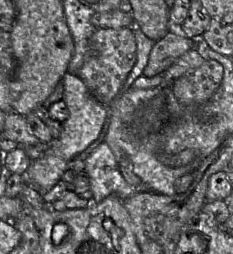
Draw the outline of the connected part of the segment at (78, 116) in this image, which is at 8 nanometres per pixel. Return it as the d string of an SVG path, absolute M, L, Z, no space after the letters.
M67 72L62 77L62 83L62 100L67 106L69 116L62 123L63 128L60 137L48 143L51 145L48 155L32 161L25 175L29 184L34 184L41 195L51 190L61 180L62 174L71 169L71 164L74 160L85 160L96 146L101 143L98 139L109 115L107 107L91 95L86 85L77 75Z

